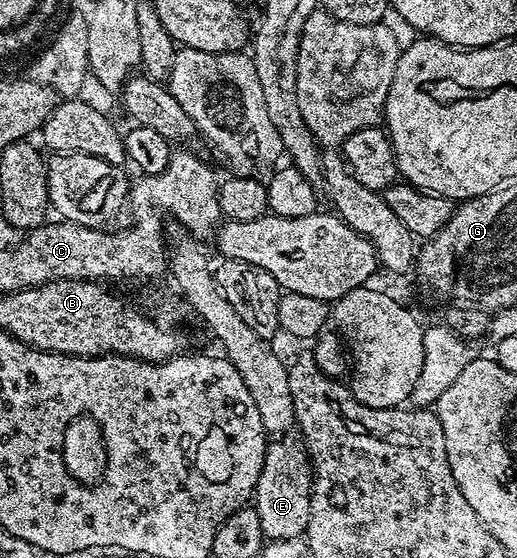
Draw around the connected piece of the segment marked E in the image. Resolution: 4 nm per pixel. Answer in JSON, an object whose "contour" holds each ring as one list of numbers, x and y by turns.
{"contour":[[280,439,267,444,262,473,258,477,254,506,265,540,296,541,308,530,312,500,312,465,299,442]]}

